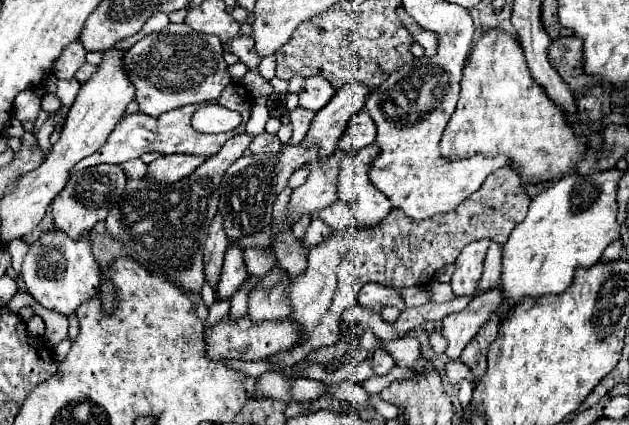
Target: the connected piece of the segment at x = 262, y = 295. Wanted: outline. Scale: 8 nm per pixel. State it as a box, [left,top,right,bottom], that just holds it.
[248,271,292,323]

